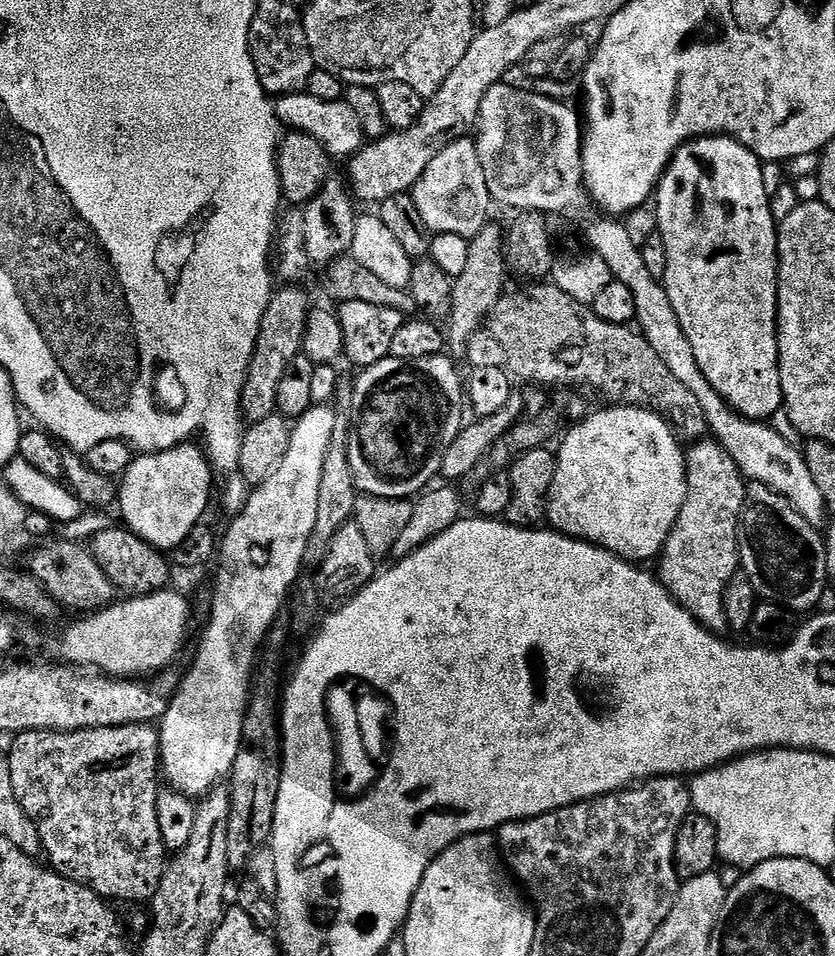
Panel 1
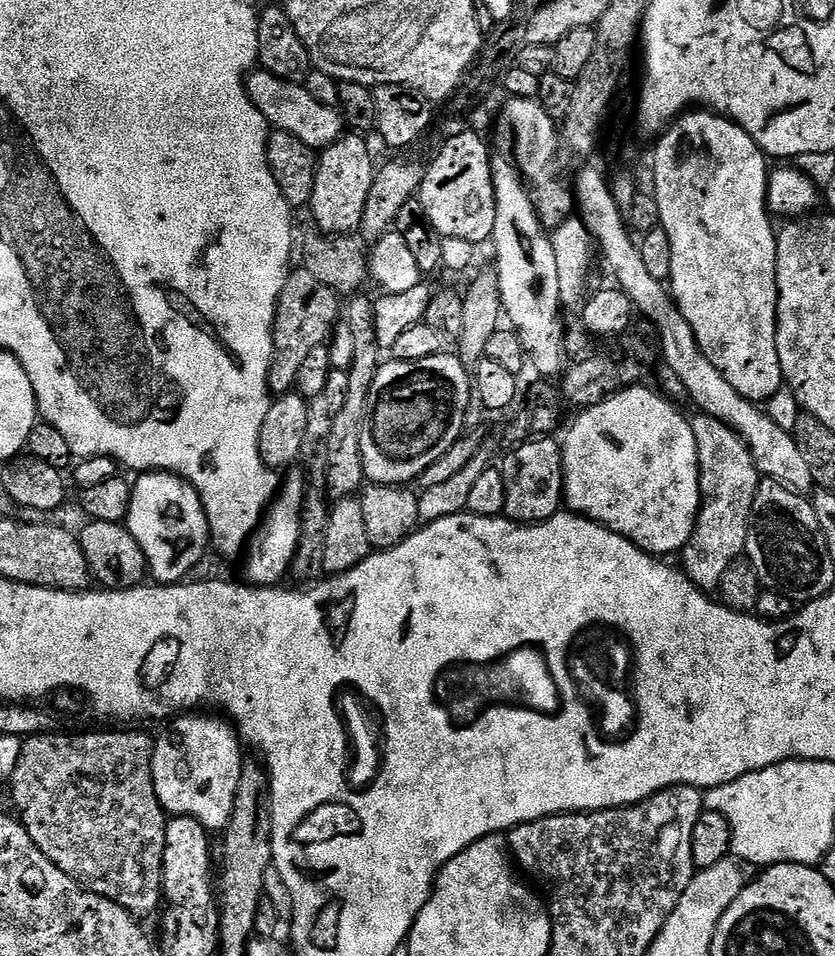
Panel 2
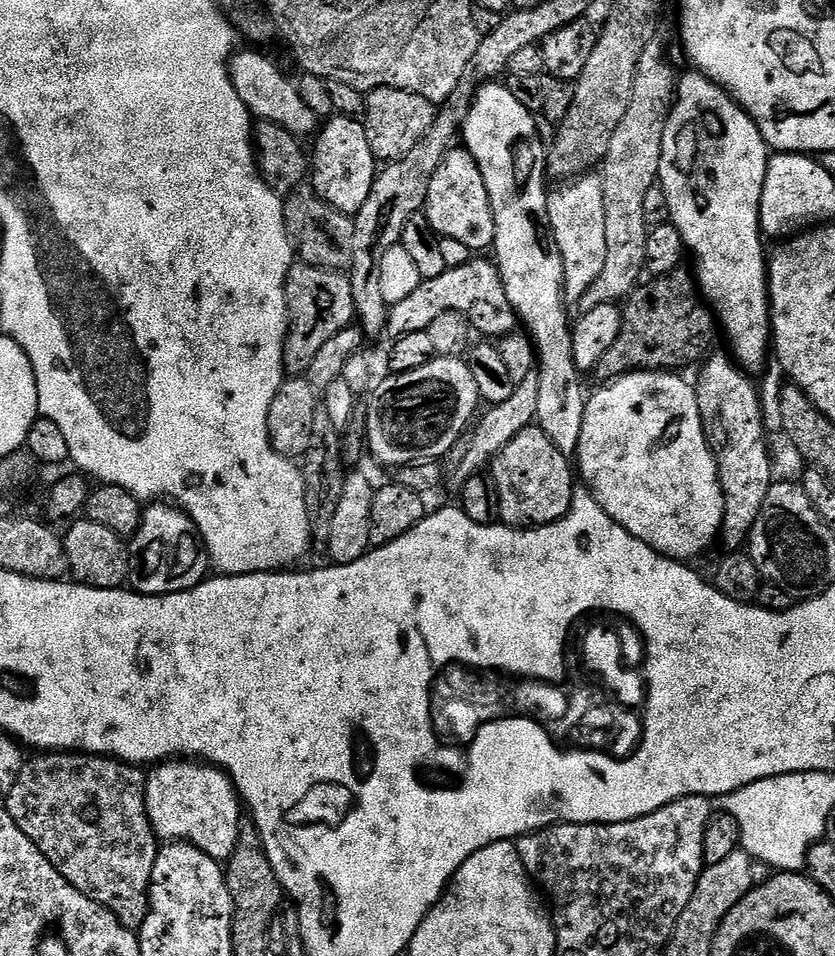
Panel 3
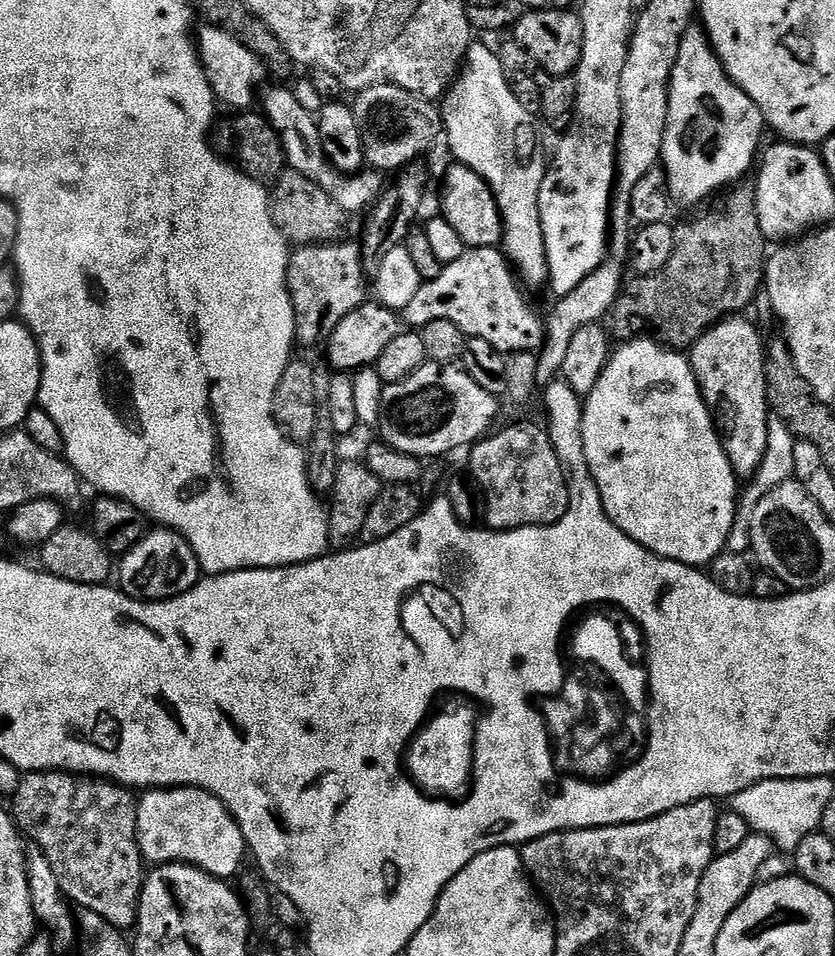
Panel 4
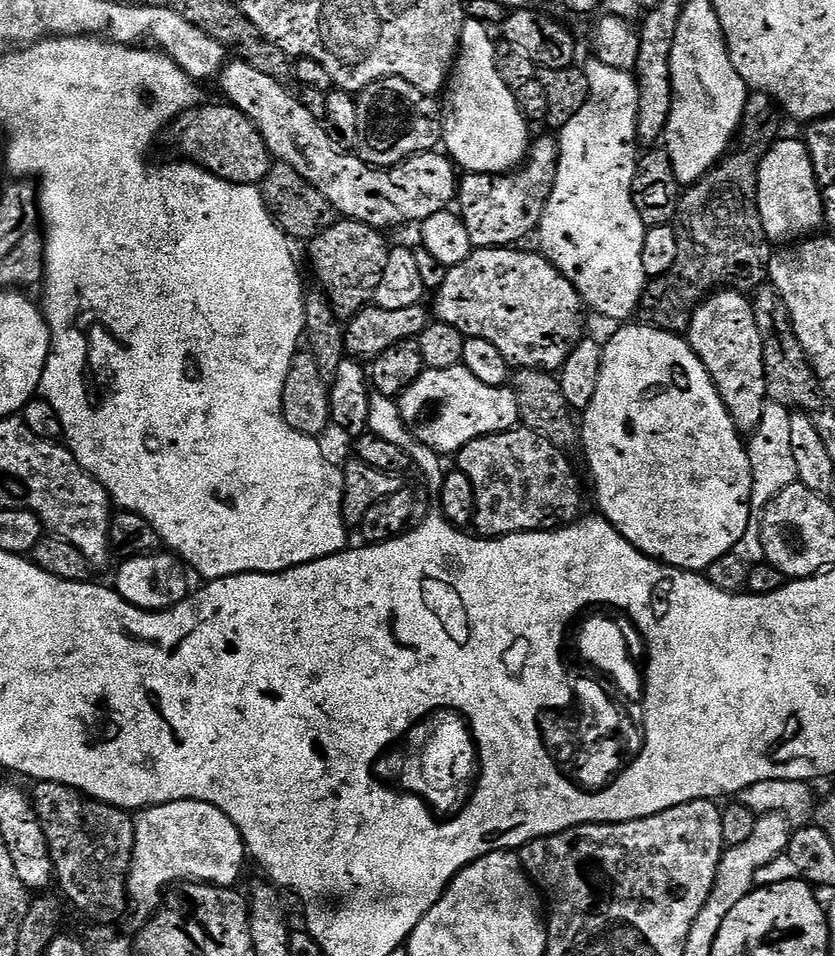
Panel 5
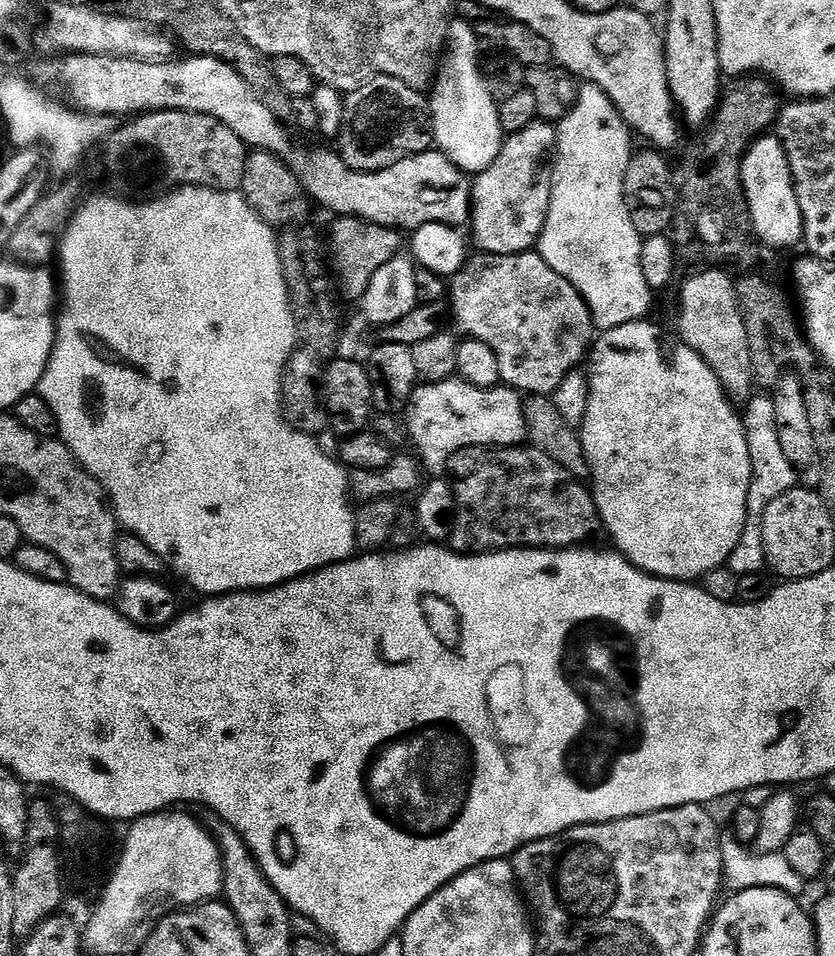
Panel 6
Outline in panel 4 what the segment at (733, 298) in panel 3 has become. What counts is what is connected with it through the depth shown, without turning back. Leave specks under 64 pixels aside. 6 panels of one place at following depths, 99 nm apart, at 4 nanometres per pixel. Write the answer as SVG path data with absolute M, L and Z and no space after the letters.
M689 27L680 44L680 56L676 59L668 87L662 167L668 178L669 197L675 203L677 200L678 203L695 209L723 193L729 186L743 181L747 177L744 175L748 171L751 173L757 163L758 153L762 148L760 131L765 131L765 128L764 115L758 110L756 103L722 70L720 57L716 55L707 35L699 27Z

